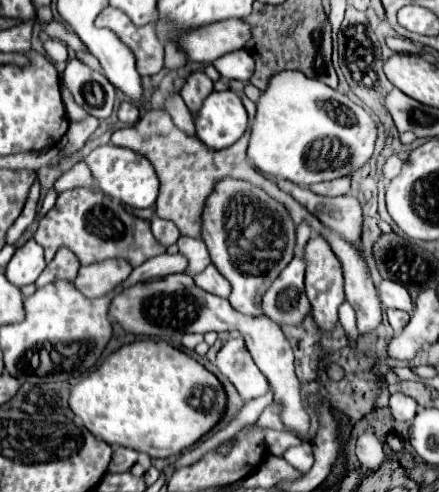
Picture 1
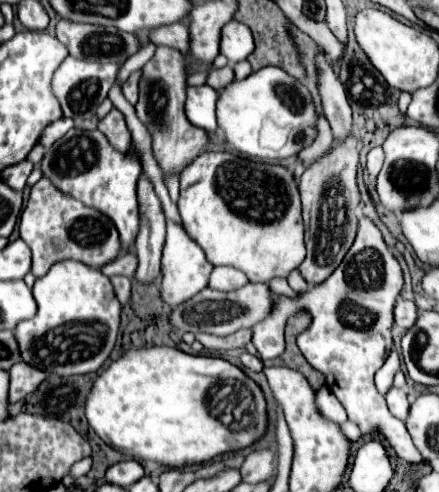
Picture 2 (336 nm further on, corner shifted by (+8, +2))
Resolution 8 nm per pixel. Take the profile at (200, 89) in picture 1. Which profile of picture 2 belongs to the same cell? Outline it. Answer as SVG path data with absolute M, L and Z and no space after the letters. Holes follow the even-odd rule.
M166 220L166 244L162 250L162 282L160 282L162 300L170 306L178 306L190 300L196 292L208 286L210 272L212 272L212 264L208 262L206 254L198 248L198 244L190 240L190 236L184 232L180 224Z

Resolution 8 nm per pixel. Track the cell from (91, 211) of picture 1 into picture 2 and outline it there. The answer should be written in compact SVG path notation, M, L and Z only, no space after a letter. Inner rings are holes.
M40 178L30 192L26 210L20 218L20 238L32 250L32 274L44 276L56 262L78 260L86 266L100 268L120 254L118 230L104 212L88 208L82 200L60 192L48 178Z

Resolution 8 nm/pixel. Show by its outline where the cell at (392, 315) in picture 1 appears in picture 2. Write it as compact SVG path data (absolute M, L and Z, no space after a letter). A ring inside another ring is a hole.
M398 298L396 306L394 306L394 322L396 322L398 326L410 328L410 326L414 326L416 316L418 316L418 308L416 308L416 304L410 302L410 300L402 300L402 298Z

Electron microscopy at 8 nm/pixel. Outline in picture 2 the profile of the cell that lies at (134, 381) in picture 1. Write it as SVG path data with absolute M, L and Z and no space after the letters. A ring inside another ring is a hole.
M148 346L148 348L134 348L124 352L118 360L114 360L92 384L88 398L86 398L86 418L88 424L94 428L94 432L112 448L116 448L122 454L128 454L136 460L154 460L160 462L164 466L172 466L172 468L182 468L182 466L192 466L192 464L200 464L200 462L208 462L216 456L222 456L224 452L236 452L242 450L246 446L250 446L254 440L258 440L264 430L266 430L266 402L264 402L264 394L262 390L256 386L256 382L252 382L238 366L222 360L222 358L214 358L214 356L192 356L186 354L178 348L170 348L170 346Z

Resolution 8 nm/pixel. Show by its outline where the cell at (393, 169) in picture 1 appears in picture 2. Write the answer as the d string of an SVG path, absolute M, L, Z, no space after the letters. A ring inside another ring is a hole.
M380 146L372 148L368 152L368 172L370 172L370 176L378 176L382 164L384 164L384 150Z

